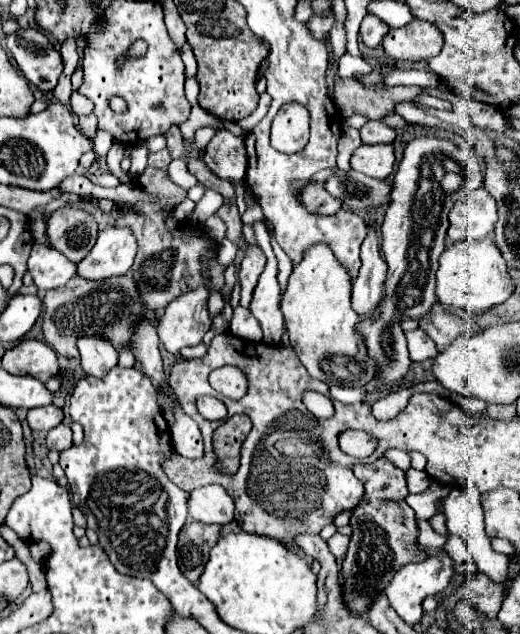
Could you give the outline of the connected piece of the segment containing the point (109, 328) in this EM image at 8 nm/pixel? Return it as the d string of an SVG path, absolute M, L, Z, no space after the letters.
M72 276L66 286L48 290L42 298L44 316L42 316L42 332L46 344L64 358L76 358L76 338L82 334L102 334L116 348L128 346L130 326L138 316L144 314L144 306L140 304L140 296L136 284L130 276L116 276L102 282L90 282L78 276Z

